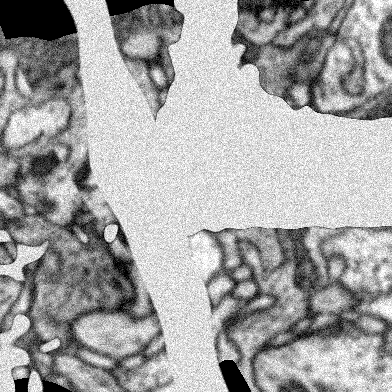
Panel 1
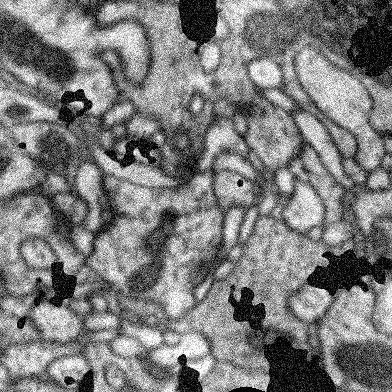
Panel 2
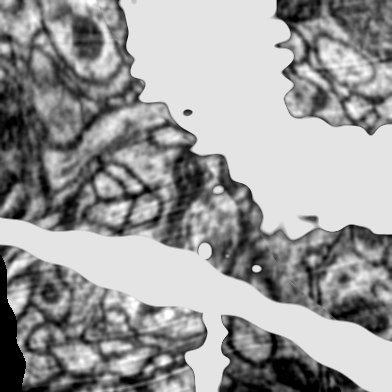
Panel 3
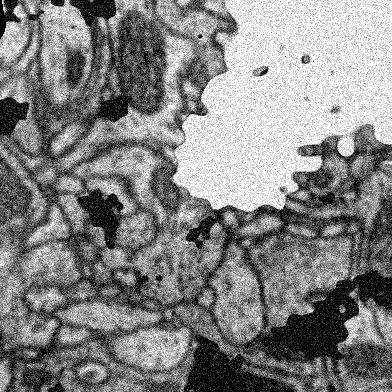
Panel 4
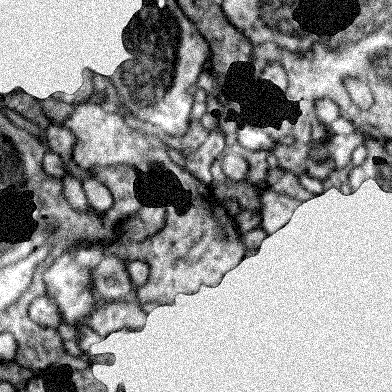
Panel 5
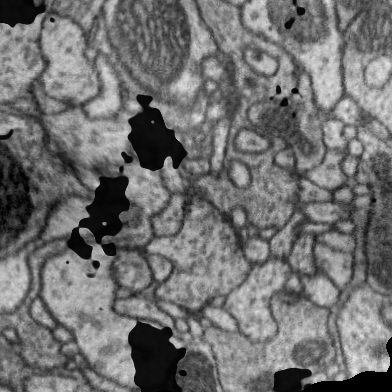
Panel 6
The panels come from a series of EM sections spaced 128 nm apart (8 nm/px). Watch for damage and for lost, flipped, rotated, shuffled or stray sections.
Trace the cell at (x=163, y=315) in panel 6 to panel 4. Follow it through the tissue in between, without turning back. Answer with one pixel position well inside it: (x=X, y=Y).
(x=110, y=317)

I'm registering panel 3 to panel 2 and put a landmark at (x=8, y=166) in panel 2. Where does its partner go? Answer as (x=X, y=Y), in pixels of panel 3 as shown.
(x=21, y=180)

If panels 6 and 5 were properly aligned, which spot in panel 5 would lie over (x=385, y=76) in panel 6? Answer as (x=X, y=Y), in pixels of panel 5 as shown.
(x=377, y=71)

